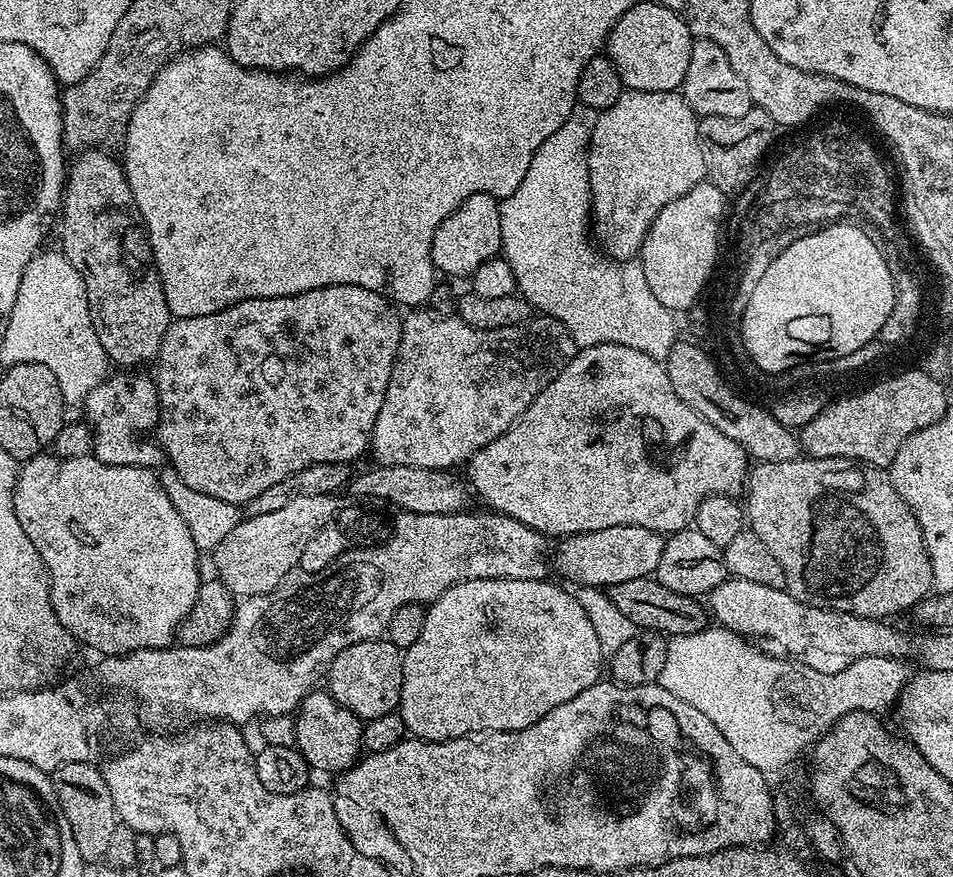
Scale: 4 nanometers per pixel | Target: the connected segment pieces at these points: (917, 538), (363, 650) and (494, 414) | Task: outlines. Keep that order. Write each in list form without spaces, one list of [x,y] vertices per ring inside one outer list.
[[[797,458],[786,462],[770,462],[769,464],[760,462],[755,465],[748,473],[746,481],[746,520],[750,525],[750,530],[762,538],[762,543],[771,552],[774,558],[782,565],[782,570],[786,570],[786,582],[784,588],[798,602],[809,604],[815,608],[831,608],[833,612],[849,612],[862,618],[871,620],[884,620],[896,616],[899,612],[912,610],[916,604],[933,591],[932,586],[932,567],[928,550],[924,545],[924,535],[918,526],[918,518],[906,506],[902,494],[894,490],[892,477],[887,471],[873,468],[871,466],[849,466],[844,462],[835,460],[813,460],[811,458]]]
[[[387,638],[358,642],[338,654],[328,665],[326,690],[346,710],[350,710],[361,721],[382,718],[400,707],[402,682],[404,681],[404,658],[402,650]]]
[[[416,306],[409,311],[412,312],[409,316],[403,317],[396,364],[392,367],[390,386],[386,388],[386,398],[372,431],[370,456],[376,459],[373,461],[377,465],[445,470],[455,469],[455,464],[463,465],[478,450],[514,427],[530,402],[562,374],[578,351],[570,330],[553,316],[540,314],[535,317],[537,320],[532,318],[522,324],[487,332],[470,326],[458,314],[443,316],[430,309]]]

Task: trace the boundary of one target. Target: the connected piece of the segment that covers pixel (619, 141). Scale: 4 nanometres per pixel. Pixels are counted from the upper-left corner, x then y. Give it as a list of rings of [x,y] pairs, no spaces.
[[[625,90],[614,106],[597,115],[588,147],[591,219],[599,247],[612,259],[633,259],[644,245],[644,239],[661,210],[674,202],[674,198],[682,198],[686,190],[705,183],[704,151],[699,138],[698,117],[676,90]]]

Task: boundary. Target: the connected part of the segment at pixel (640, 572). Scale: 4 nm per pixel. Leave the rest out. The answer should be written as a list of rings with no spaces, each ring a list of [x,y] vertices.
[[[619,524],[618,526],[610,526],[606,530],[594,530],[593,532],[579,532],[576,536],[566,536],[563,537],[559,541],[560,544],[555,545],[554,548],[554,568],[561,572],[562,575],[565,576],[568,580],[573,580],[573,585],[583,586],[586,588],[602,588],[609,589],[613,588],[618,582],[630,582],[630,578],[642,578],[643,576],[652,576],[655,573],[656,567],[658,566],[658,562],[662,560],[662,550],[664,549],[665,537],[661,535],[659,532],[655,532],[654,530],[646,530],[646,526],[622,526]]]

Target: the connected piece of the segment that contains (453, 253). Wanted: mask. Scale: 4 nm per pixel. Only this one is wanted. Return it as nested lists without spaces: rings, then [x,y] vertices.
[[[479,192],[470,194],[458,210],[454,210],[434,230],[434,242],[432,243],[432,267],[437,273],[448,276],[471,277],[482,262],[492,260],[495,256],[501,255],[502,249],[502,222],[500,221],[500,200],[497,197]]]

